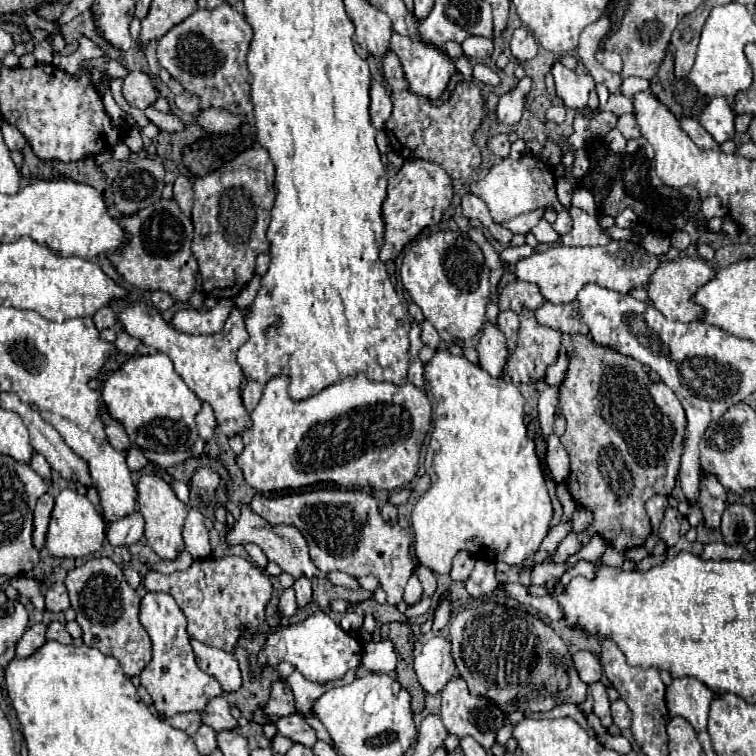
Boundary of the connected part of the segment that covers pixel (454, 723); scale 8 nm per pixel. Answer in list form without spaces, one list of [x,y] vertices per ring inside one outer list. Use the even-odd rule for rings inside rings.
[[[452,678],[452,682],[448,682],[448,686],[442,690],[442,712],[440,718],[448,730],[448,734],[454,734],[458,740],[472,736],[482,748],[490,750],[494,744],[494,736],[496,730],[500,726],[504,726],[504,714],[492,706],[492,702],[484,702],[484,698],[476,698],[468,694],[466,682],[462,678]]]

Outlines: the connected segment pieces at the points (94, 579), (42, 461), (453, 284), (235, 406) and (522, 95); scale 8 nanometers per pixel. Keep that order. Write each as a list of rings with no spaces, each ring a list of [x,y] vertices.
[[[94,558],[84,566],[70,570],[64,584],[70,594],[70,604],[76,612],[76,622],[82,628],[84,644],[96,646],[102,654],[110,652],[122,664],[126,676],[140,676],[152,660],[152,642],[138,620],[140,596],[124,580],[122,568],[110,558]]]
[[[34,454],[30,466],[32,466],[32,470],[34,470],[38,476],[42,476],[44,480],[50,480],[50,472],[52,472],[52,470],[50,470],[50,464],[46,462],[46,458],[44,458],[42,454]]]
[[[440,230],[416,242],[406,252],[400,268],[404,288],[444,342],[468,340],[482,330],[486,322],[486,306],[490,304],[488,276],[490,268],[484,262],[480,246],[466,234],[452,230]]]
[[[144,302],[128,304],[124,310],[118,312],[116,318],[122,324],[122,328],[130,336],[138,338],[144,346],[170,356],[170,360],[174,362],[176,374],[188,384],[188,388],[202,402],[208,402],[212,406],[220,430],[226,436],[232,436],[232,434],[240,434],[242,430],[246,430],[250,426],[250,414],[242,406],[242,398],[240,398],[242,368],[236,362],[236,350],[248,340],[248,332],[246,332],[246,324],[244,324],[244,318],[248,316],[248,312],[250,312],[250,308],[240,310],[234,306],[222,332],[218,332],[214,336],[212,334],[210,336],[184,334],[184,332],[176,330],[170,322],[166,322],[156,308],[152,308]]]
[[[522,78],[518,82],[518,86],[500,96],[500,102],[498,102],[498,108],[496,108],[496,118],[498,122],[502,124],[518,124],[520,118],[522,118],[522,112],[524,112],[524,104],[526,104],[526,94],[530,92],[530,78]]]

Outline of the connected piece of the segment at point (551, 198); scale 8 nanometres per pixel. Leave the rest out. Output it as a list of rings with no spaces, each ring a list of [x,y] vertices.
[[[522,156],[520,160],[504,158],[500,164],[492,166],[482,180],[474,182],[470,186],[470,192],[486,202],[492,220],[498,224],[504,224],[536,208],[552,208],[556,212],[562,210],[556,198],[556,182],[554,182],[552,168],[534,156]]]

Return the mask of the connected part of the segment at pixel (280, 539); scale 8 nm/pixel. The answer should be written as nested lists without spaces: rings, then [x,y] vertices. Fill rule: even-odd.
[[[242,506],[242,514],[240,514],[236,526],[226,536],[226,544],[236,546],[236,544],[248,544],[248,542],[258,544],[264,550],[264,554],[268,556],[268,560],[276,562],[294,580],[298,580],[300,576],[314,578],[318,574],[318,568],[312,564],[312,560],[308,556],[308,546],[304,542],[304,536],[294,526],[272,526],[272,524],[264,522],[264,518],[260,518],[256,512],[252,512],[250,506]]]

